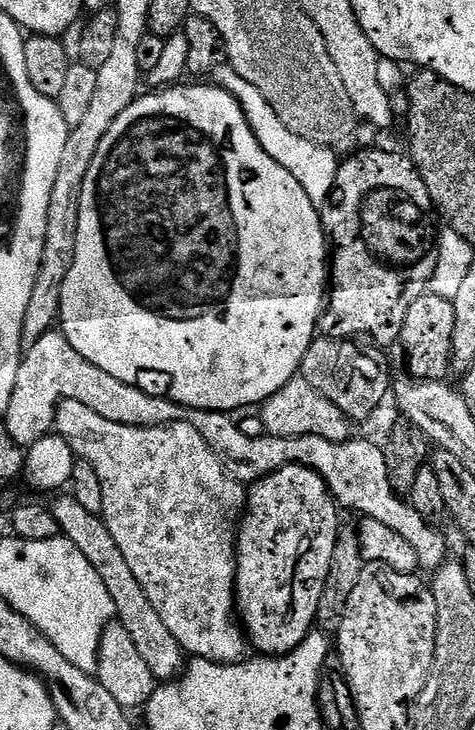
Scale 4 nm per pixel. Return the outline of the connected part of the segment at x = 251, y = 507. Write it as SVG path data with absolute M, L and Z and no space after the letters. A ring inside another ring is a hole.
M303 463L288 464L251 485L236 537L235 611L247 635L253 636L251 645L253 642L261 648L264 651L261 653L290 653L313 631L319 599L323 596L324 583L331 572L331 559L341 535L336 512L338 508L324 476Z

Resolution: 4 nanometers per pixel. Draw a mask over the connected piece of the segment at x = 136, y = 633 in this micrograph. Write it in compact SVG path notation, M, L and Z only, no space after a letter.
M71 494L56 499L54 504L51 504L50 511L55 520L60 523L63 537L73 539L82 555L102 578L108 594L114 600L127 637L135 643L137 654L146 662L154 678L160 682L175 679L183 671L186 662L183 648L170 634L170 630L166 628L166 624L158 617L157 611L146 598L145 592L134 578L121 551L118 550L113 536L105 527L103 519L88 512Z

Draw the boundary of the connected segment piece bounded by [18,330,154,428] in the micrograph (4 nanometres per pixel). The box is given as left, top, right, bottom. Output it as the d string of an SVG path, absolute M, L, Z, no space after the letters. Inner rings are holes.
M49 330L34 343L33 349L23 353L18 374L20 380L24 380L24 400L28 400L28 408L36 408L36 404L40 404L40 408L36 408L36 416L40 416L40 428L44 428L44 416L48 416L48 400L55 400L58 404L62 400L87 401L88 392L96 392L100 399L95 401L94 407L98 414L102 414L102 418L135 428L149 423L153 397L86 362L86 358L82 358L82 354L78 354L58 330ZM44 372L48 372L48 376L44 376Z

